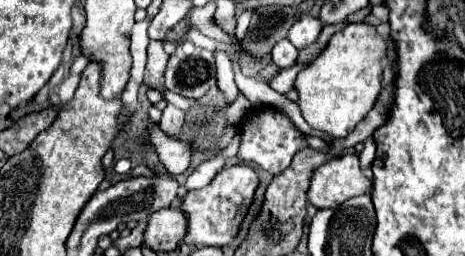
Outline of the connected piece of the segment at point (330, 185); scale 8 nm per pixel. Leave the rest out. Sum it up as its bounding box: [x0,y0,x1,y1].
[308,155,372,209]

